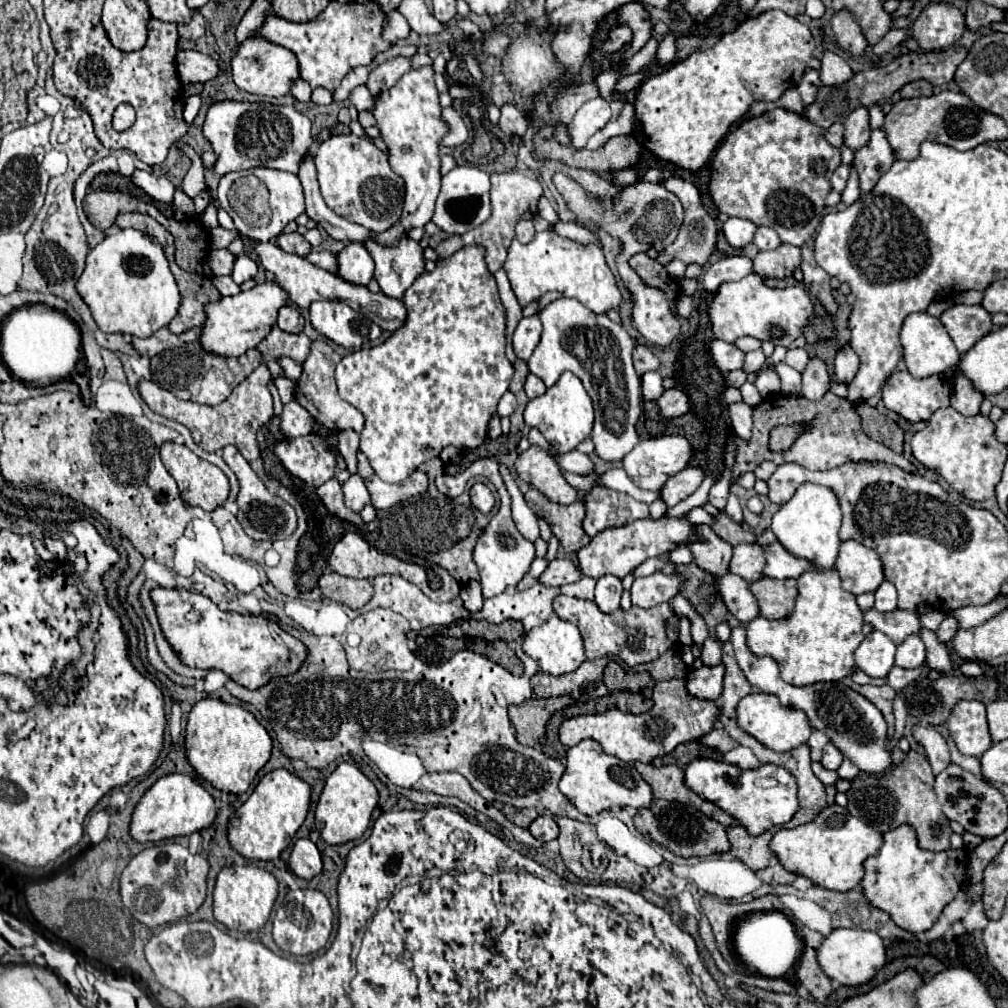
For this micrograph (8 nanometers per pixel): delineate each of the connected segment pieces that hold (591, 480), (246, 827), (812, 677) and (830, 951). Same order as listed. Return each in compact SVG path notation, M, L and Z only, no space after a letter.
M563 471L565 479L569 485L573 485L579 493L583 495L589 495L593 487L601 485L601 477L597 473L587 473L587 475L575 475L575 473L569 473L569 471Z
M275 769L267 773L249 795L249 799L237 809L229 821L229 843L247 859L271 861L281 855L289 845L297 829L303 825L311 805L311 785L287 769Z
M811 569L809 573L803 573L797 579L797 583L799 583L799 597L797 597L795 611L791 617L773 619L773 621L769 621L765 617L757 617L757 621L751 621L745 625L749 649L759 657L763 657L763 655L773 657L779 663L781 677L791 685L811 685L811 683L819 683L819 681L841 681L841 679L853 675L853 671L855 671L853 653L859 647L859 643L865 639L865 635L861 633L861 627L863 627L861 613L863 611L855 603L855 595L841 587L841 577L835 569L827 569L827 571Z
M833 929L831 935L819 947L819 965L821 969L841 985L863 985L885 965L885 945L883 939L873 931L863 929Z

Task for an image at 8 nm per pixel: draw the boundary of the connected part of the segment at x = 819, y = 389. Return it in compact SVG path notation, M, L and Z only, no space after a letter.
M811 359L803 371L803 391L801 395L805 399L821 399L827 391L829 391L829 373L827 373L827 367L821 359Z

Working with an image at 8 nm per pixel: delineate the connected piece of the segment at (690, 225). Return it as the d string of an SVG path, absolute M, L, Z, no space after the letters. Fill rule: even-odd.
M671 177L671 179L665 179L663 185L665 185L669 191L673 191L673 193L679 197L679 201L683 203L685 219L683 219L683 225L681 225L681 229L679 229L677 239L675 239L669 247L665 247L665 249L659 251L657 261L659 261L661 265L669 265L671 259L681 259L681 261L685 261L687 265L689 265L689 263L705 265L707 257L711 255L711 251L713 251L713 247L715 247L715 239L717 239L715 219L713 219L713 217L705 211L705 207L701 205L699 191L697 191L697 187L695 187L691 181L685 181L685 179L679 179L679 177Z

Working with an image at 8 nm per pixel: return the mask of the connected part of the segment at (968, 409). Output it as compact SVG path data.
M957 371L951 389L951 407L963 415L977 415L981 401L983 395L979 393L979 389L975 389L975 385L963 373Z

